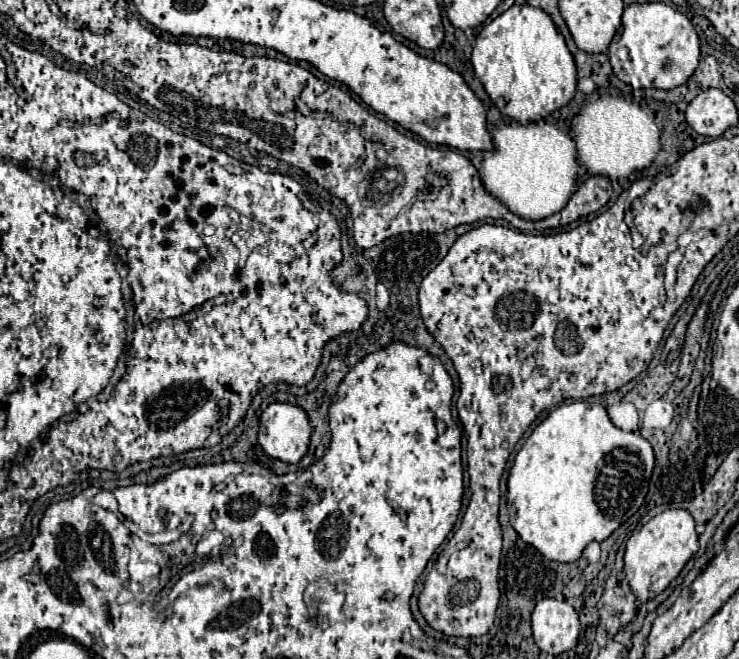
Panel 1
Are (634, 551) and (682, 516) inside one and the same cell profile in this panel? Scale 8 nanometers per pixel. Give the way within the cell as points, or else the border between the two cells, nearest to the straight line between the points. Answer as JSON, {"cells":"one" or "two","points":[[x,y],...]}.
{"cells":"one","points":[[659,544],[671,527]]}

